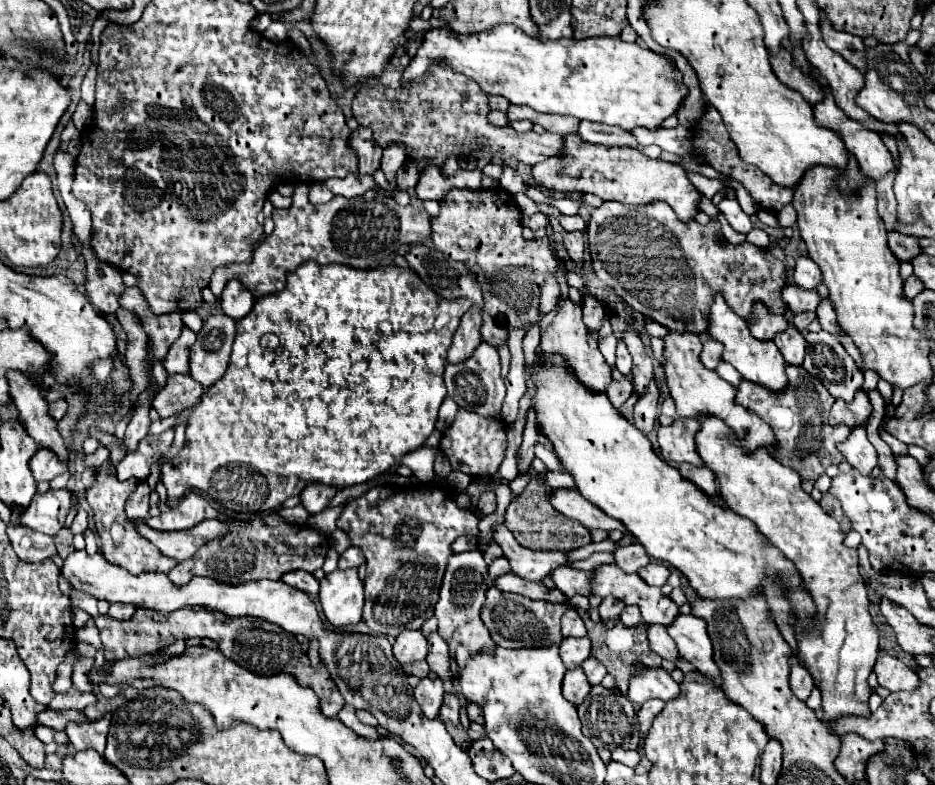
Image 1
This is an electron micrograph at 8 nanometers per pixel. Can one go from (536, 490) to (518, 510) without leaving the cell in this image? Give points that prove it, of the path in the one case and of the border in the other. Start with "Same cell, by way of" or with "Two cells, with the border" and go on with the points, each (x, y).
Same cell, by way of (529, 501)

